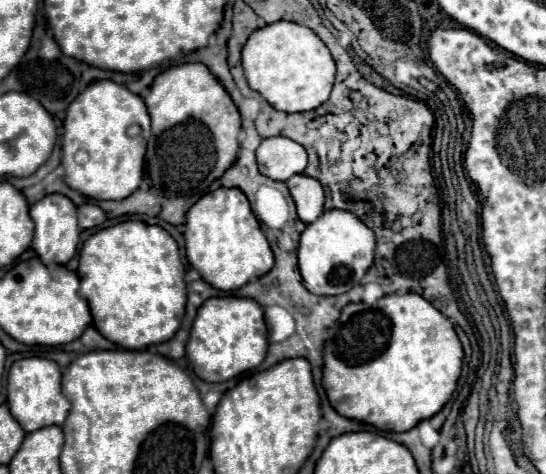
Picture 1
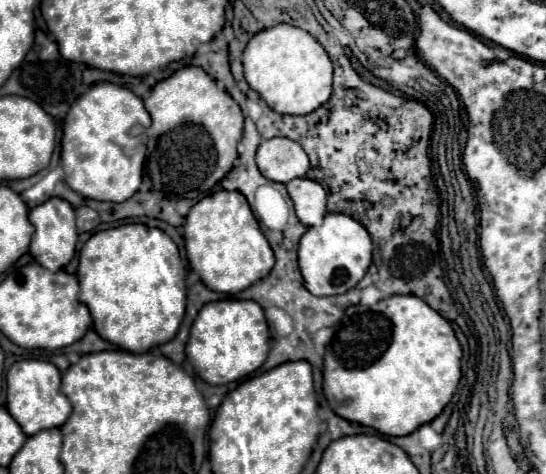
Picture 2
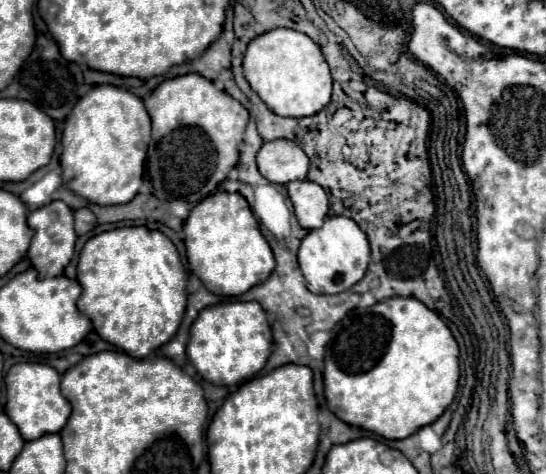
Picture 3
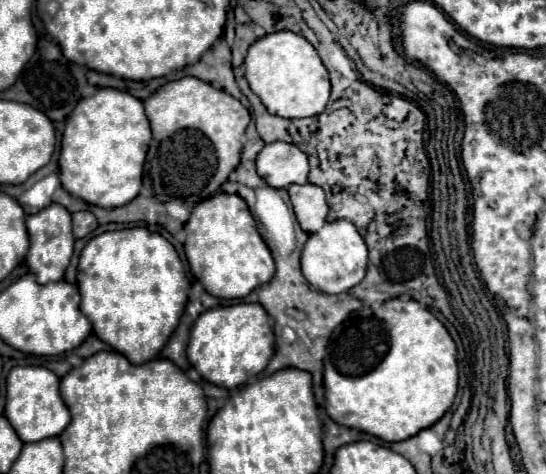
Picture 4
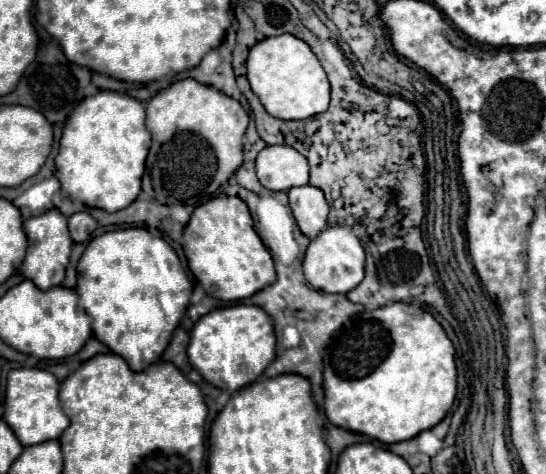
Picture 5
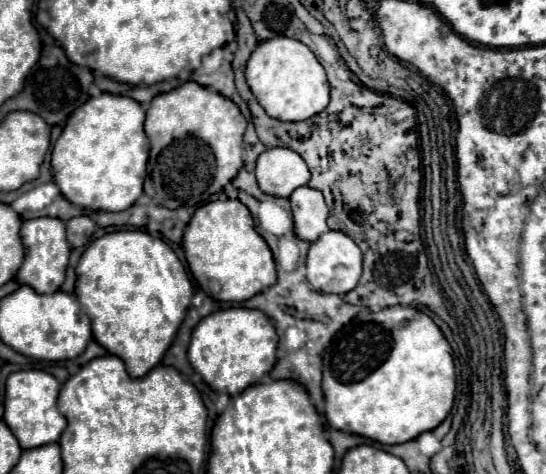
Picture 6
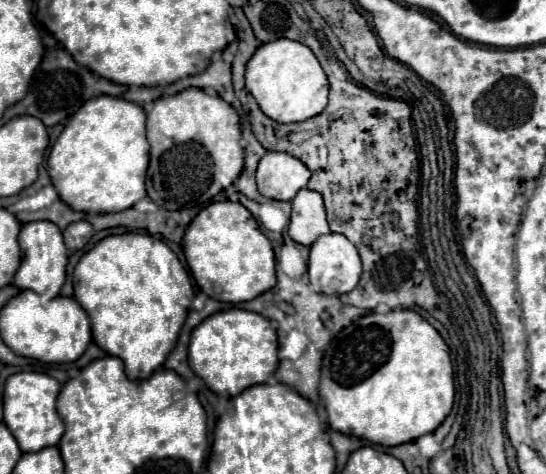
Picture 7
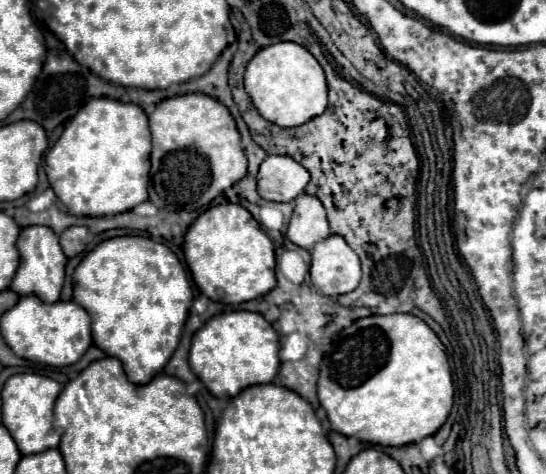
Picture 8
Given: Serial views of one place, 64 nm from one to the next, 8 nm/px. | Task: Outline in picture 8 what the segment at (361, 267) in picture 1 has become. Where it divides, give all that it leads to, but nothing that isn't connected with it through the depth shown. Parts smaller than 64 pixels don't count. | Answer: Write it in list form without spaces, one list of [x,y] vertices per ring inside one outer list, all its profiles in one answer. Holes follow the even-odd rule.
[[[328,236],[314,246],[310,280],[318,292],[338,298],[352,292],[360,278],[360,260],[342,236]]]

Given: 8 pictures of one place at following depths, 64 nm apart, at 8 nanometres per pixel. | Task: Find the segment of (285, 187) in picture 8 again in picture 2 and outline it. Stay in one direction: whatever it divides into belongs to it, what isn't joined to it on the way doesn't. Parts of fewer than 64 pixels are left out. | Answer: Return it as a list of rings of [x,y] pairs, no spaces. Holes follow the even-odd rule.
[[[270,138],[260,144],[256,152],[256,164],[272,182],[290,182],[306,176],[310,164],[302,146],[290,138]]]

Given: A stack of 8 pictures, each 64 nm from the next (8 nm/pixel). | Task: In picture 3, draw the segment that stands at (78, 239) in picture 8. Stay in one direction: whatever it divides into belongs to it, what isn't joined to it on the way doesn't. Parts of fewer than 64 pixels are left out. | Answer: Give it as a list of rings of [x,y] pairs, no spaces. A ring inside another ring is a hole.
[[[80,208],[74,212],[74,228],[76,228],[76,234],[86,234],[90,232],[92,228],[96,226],[96,216],[94,212],[90,212],[88,208]]]

